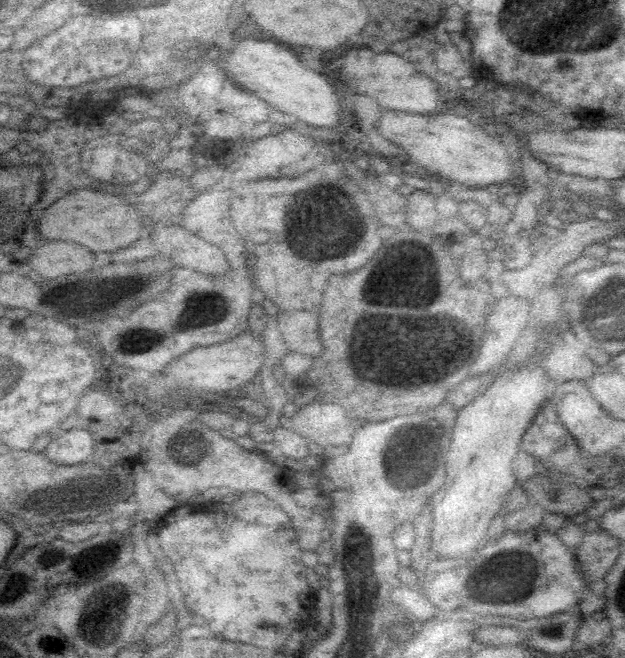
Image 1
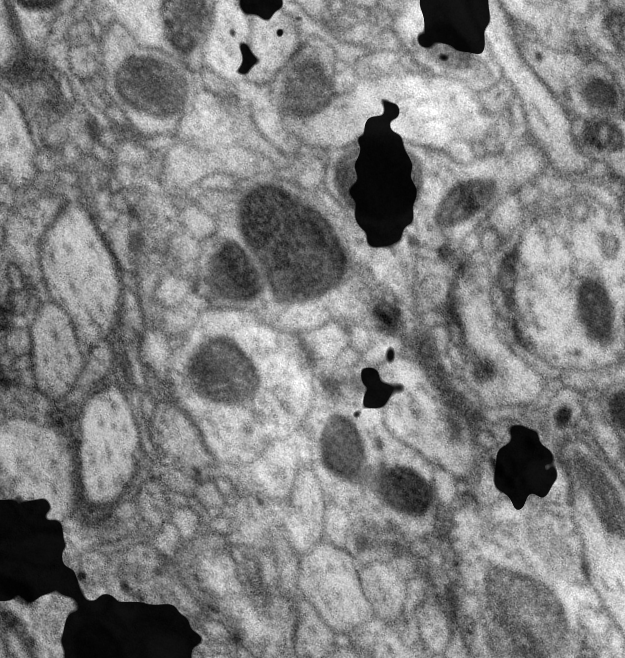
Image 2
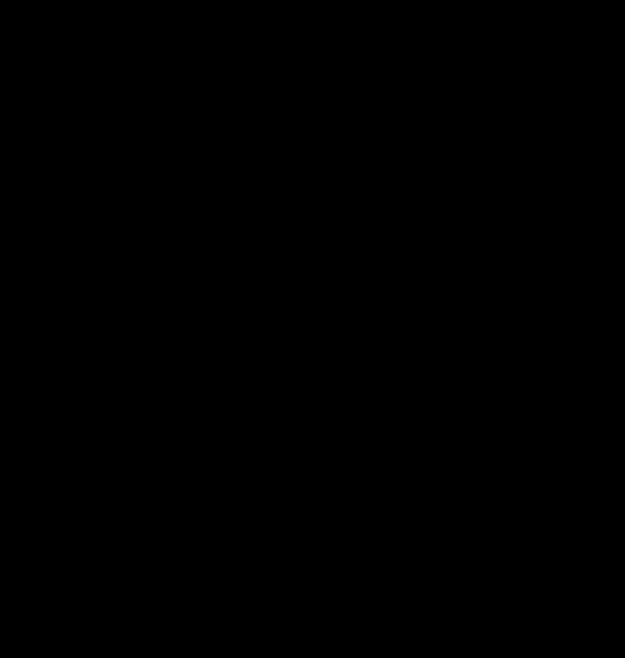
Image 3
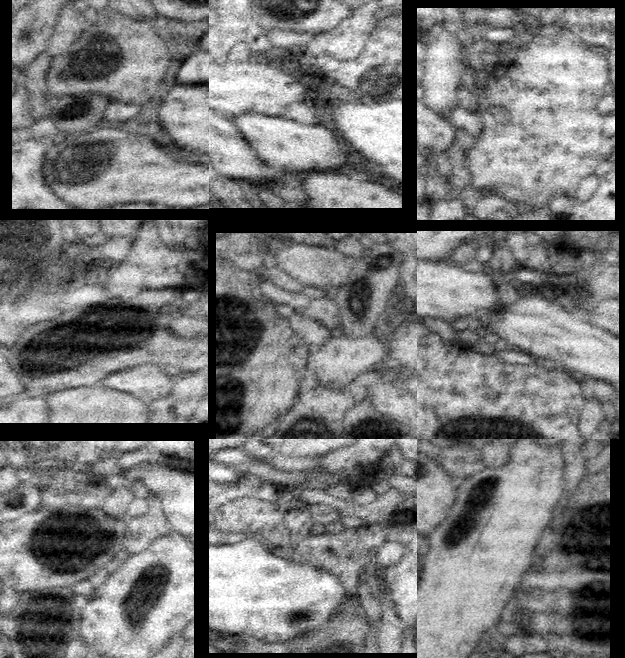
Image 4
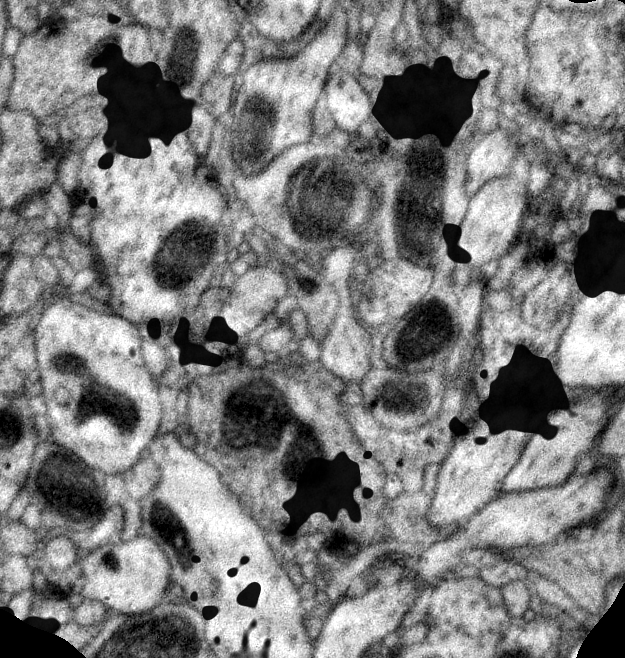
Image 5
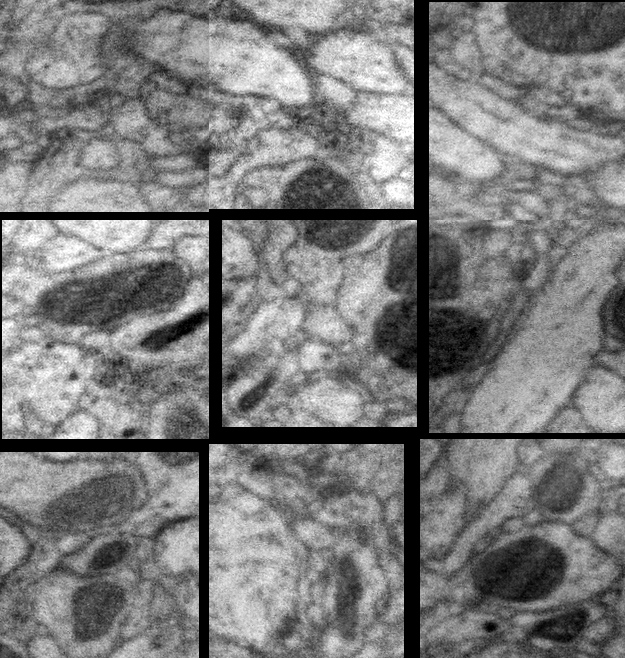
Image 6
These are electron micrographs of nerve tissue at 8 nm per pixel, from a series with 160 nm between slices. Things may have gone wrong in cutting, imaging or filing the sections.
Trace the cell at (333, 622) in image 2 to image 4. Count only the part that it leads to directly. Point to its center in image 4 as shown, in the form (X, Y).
(93, 414)

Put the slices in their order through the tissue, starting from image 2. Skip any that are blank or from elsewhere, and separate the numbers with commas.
2, 1, 6, 4, 5

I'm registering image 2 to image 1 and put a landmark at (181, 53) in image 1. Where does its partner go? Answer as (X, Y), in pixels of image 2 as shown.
(134, 577)

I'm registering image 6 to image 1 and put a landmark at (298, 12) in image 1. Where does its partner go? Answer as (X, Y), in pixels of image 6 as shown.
(295, 1)

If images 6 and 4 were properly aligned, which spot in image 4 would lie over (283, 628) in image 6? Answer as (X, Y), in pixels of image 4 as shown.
(514, 42)

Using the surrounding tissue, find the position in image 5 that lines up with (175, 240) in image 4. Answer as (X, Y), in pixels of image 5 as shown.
(384, 48)

